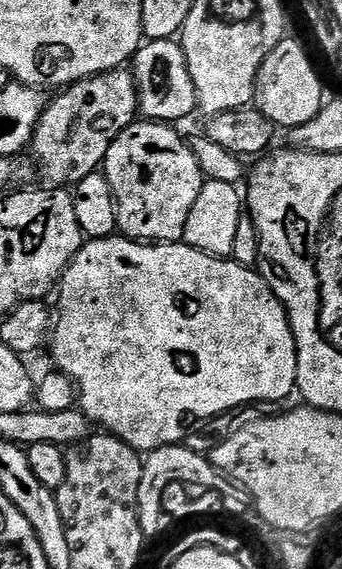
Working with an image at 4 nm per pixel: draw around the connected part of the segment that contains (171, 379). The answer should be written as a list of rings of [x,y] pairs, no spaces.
[[[109,237],[107,239],[88,239],[84,246],[80,248],[80,252],[77,253],[72,259],[72,263],[64,270],[64,277],[58,284],[58,295],[60,291],[60,315],[55,316],[54,326],[50,331],[50,348],[52,347],[52,359],[55,370],[62,372],[72,380],[76,394],[78,396],[79,410],[84,412],[85,417],[88,419],[89,424],[96,425],[101,423],[103,430],[110,435],[116,435],[126,445],[130,445],[134,450],[141,453],[147,453],[149,451],[157,451],[163,447],[175,447],[183,444],[184,439],[187,438],[189,432],[197,426],[196,423],[199,419],[201,421],[209,421],[218,418],[220,415],[227,415],[234,412],[235,407],[244,407],[247,403],[280,403],[283,399],[288,399],[297,390],[296,374],[298,373],[298,353],[296,352],[296,338],[292,332],[292,326],[288,320],[288,315],[284,311],[284,307],[278,301],[278,297],[272,292],[272,288],[262,276],[260,276],[259,270],[251,267],[243,267],[238,265],[231,258],[215,259],[212,255],[202,253],[198,249],[189,247],[187,243],[181,241],[179,243],[154,243],[151,245],[145,245],[143,242],[127,237]]]

